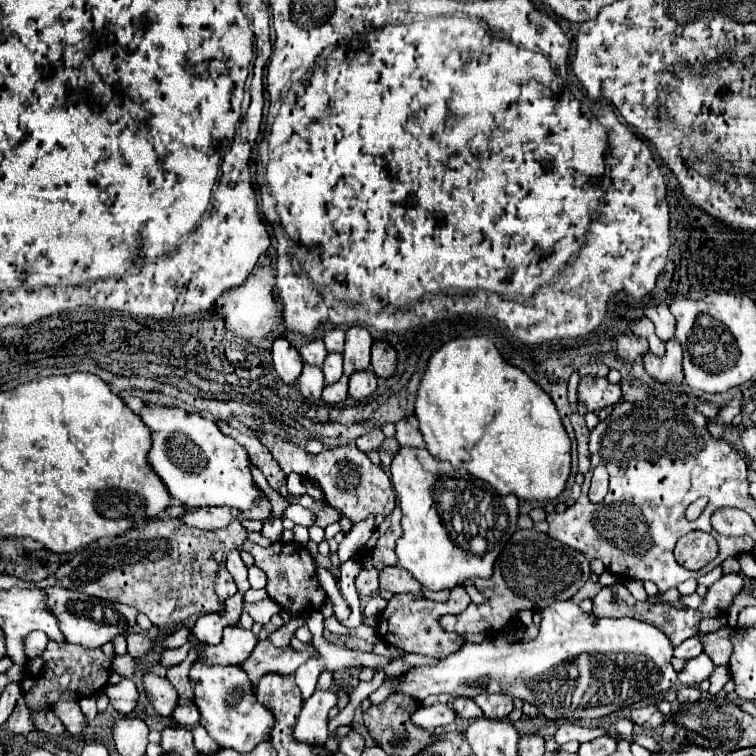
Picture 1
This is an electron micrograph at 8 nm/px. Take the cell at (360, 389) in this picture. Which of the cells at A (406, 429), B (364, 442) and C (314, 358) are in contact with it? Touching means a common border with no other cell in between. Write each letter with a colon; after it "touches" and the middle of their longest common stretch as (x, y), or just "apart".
A: apart
B: apart
C: apart

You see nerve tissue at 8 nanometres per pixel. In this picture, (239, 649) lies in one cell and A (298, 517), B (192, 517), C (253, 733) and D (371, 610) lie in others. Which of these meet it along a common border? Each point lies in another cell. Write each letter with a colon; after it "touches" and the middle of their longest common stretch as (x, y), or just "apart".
A: apart
B: apart
C: touches (215, 665)
D: apart

